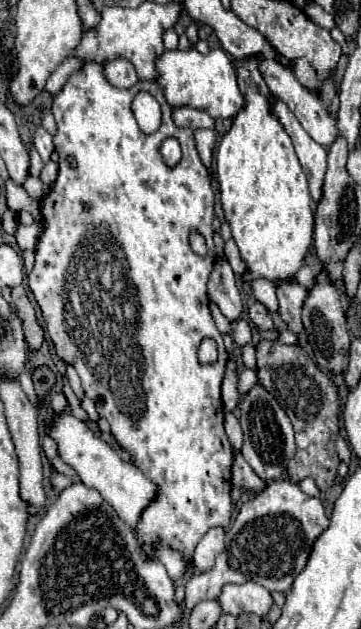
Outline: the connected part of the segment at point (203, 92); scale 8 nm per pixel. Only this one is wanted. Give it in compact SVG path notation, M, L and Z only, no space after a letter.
M196 49L190 51L166 51L156 61L156 69L160 73L158 83L164 89L164 97L172 107L194 107L204 109L214 119L228 119L234 117L244 107L244 95L236 85L234 67L222 49L212 49L208 55L198 53Z

